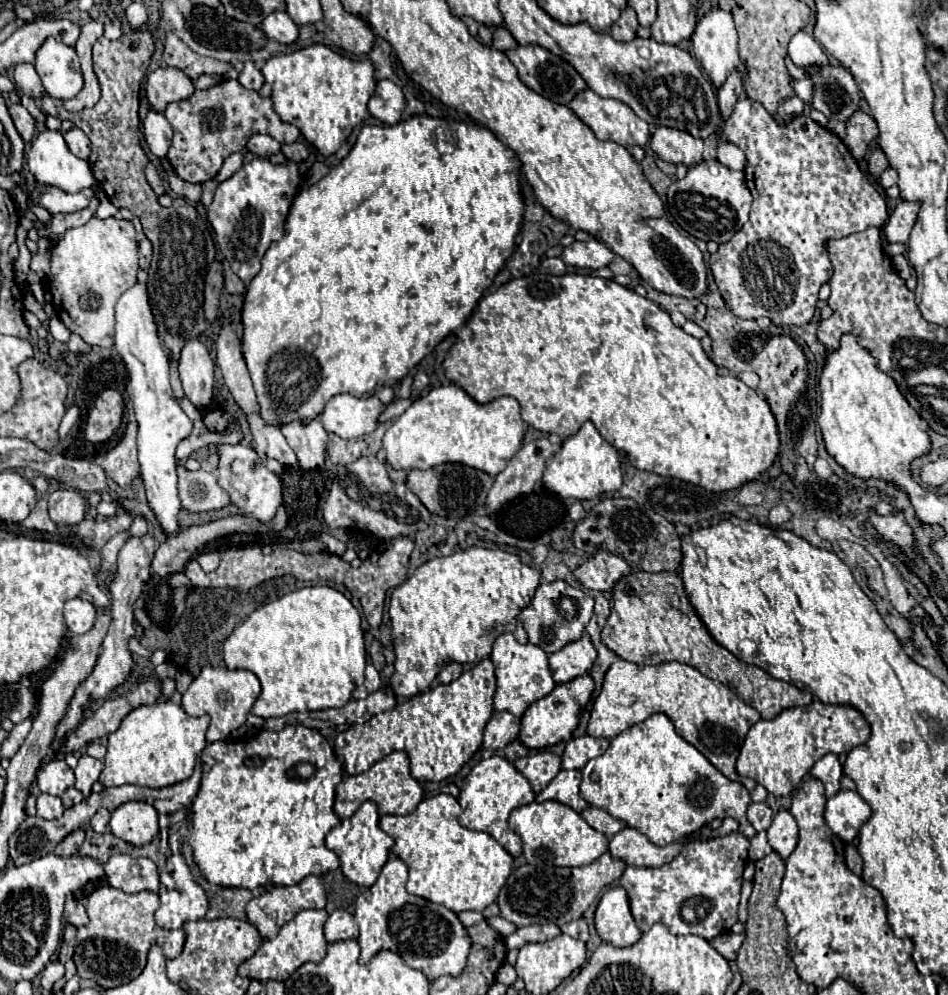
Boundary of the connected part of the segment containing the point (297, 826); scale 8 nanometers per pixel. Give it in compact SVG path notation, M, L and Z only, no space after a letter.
M287 725L285 729L281 729L277 733L259 731L257 735L249 737L245 741L235 741L235 743L217 741L217 743L207 745L199 759L203 761L203 779L201 779L201 789L189 811L189 831L191 831L189 843L193 847L193 857L203 873L203 877L209 883L225 885L225 887L243 887L243 889L255 889L255 887L263 885L265 881L271 881L273 885L297 885L307 875L325 875L329 871L335 871L341 865L339 857L325 847L325 835L329 833L329 829L333 829L341 823L341 819L333 811L333 803L335 803L335 789L343 781L343 763L335 755L335 749L329 745L329 741L317 729L309 729L303 725Z

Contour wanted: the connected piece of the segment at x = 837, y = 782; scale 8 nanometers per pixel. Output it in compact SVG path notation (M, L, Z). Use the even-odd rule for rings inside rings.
M829 753L821 757L813 769L811 775L825 785L825 797L833 797L841 789L841 777L843 777L843 767L839 763L839 757L835 753Z

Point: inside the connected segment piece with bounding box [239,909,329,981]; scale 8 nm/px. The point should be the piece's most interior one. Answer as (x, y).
(301, 940)

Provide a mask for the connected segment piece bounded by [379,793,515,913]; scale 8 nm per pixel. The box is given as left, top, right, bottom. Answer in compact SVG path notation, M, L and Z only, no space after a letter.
M439 793L423 799L409 815L383 815L379 827L395 839L393 853L409 867L407 893L445 905L453 913L483 911L497 901L497 893L515 869L515 857L489 833L461 827L457 817L457 799Z

